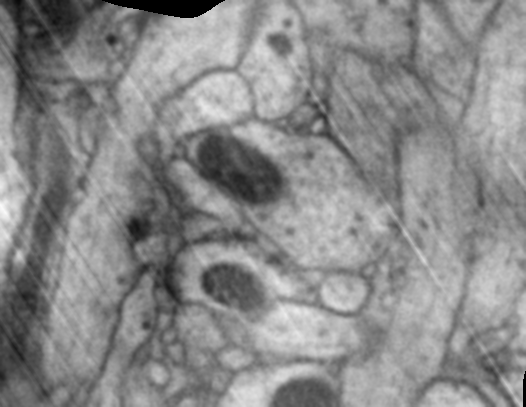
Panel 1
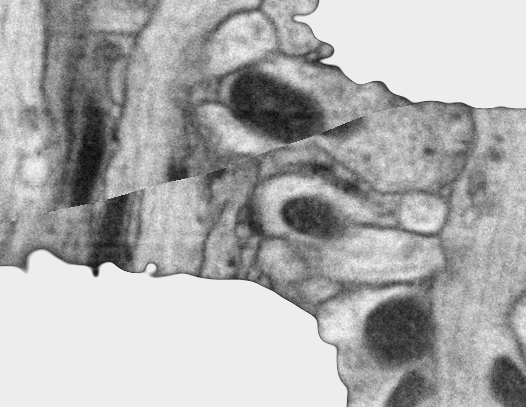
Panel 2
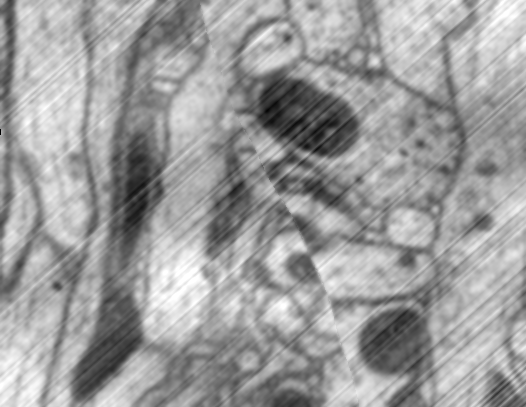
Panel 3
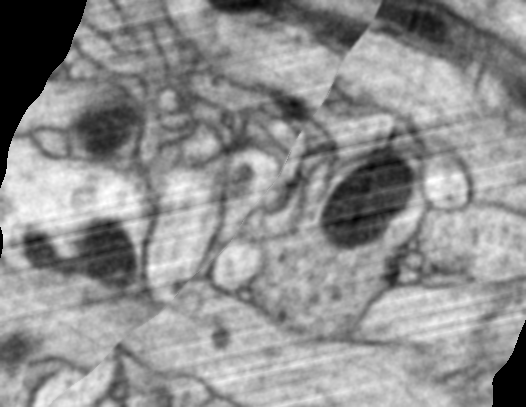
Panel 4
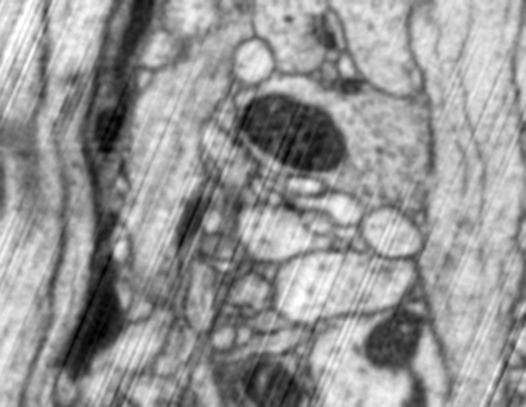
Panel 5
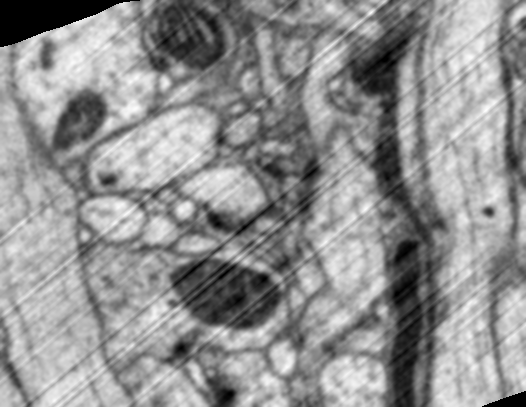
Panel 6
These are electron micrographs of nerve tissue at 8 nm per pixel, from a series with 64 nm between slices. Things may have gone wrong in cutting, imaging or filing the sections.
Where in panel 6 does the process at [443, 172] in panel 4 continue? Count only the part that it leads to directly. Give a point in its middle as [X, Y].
[281, 356]

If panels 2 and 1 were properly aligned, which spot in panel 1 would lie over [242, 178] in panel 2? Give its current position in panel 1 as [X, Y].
[164, 241]

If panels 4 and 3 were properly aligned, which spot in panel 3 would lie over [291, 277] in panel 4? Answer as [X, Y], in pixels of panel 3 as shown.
[405, 170]

